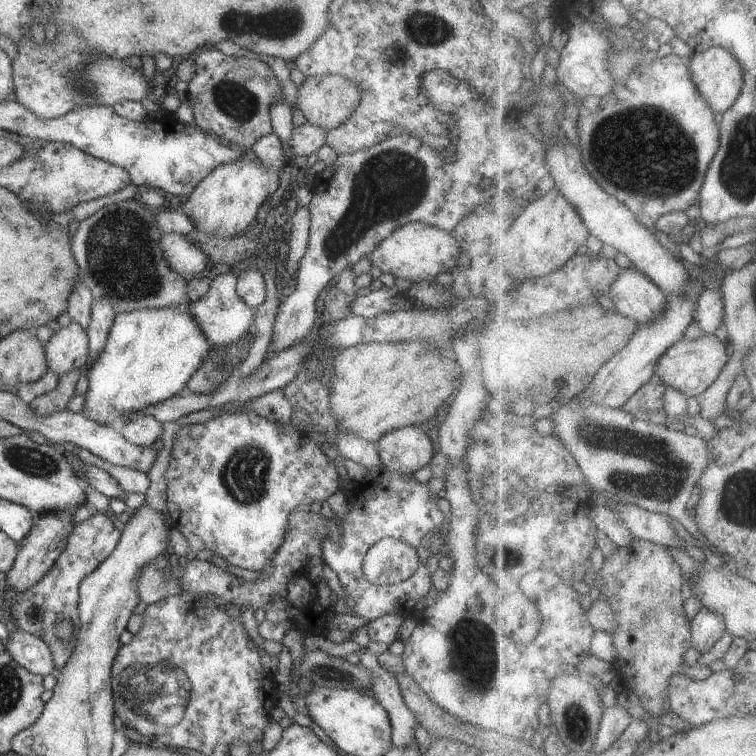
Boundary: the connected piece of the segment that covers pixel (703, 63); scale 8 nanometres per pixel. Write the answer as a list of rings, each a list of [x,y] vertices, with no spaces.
[[[718,46],[695,53],[691,59],[691,65],[694,82],[700,88],[702,96],[706,98],[708,104],[712,105],[712,110],[716,114],[725,114],[734,108],[746,86],[746,74],[744,74],[742,62],[727,48]]]

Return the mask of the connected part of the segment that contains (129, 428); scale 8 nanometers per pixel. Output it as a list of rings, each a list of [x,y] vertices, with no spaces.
[[[137,415],[125,421],[121,433],[130,444],[148,448],[161,438],[161,426],[162,423],[154,416]]]

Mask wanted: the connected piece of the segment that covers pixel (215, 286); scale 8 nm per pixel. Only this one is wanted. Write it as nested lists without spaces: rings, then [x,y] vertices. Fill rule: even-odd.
[[[230,272],[216,276],[209,284],[208,292],[196,302],[189,303],[190,314],[206,335],[211,347],[226,346],[240,340],[254,327],[256,310],[250,308],[237,293],[237,277]]]

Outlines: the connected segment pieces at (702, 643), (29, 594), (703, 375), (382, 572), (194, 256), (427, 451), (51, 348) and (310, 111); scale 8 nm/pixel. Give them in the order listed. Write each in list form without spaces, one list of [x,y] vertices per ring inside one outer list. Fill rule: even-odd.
[[[702,608],[693,620],[694,647],[706,654],[729,633],[726,618],[718,612]]]
[[[102,513],[89,517],[83,522],[77,523],[66,540],[66,548],[58,556],[50,572],[40,578],[32,588],[26,592],[18,592],[14,588],[4,587],[4,600],[7,610],[7,618],[10,626],[15,630],[24,631],[40,637],[49,644],[52,651],[52,660],[56,670],[61,671],[70,658],[73,646],[76,642],[79,629],[79,584],[84,576],[94,572],[98,565],[112,554],[121,537],[121,531],[113,524],[112,520]],[[58,620],[70,620],[74,634],[70,640],[58,640],[54,634],[54,626]]]
[[[715,334],[702,335],[698,339],[688,341],[679,340],[674,347],[664,354],[664,358],[658,364],[656,374],[667,382],[668,386],[684,391],[689,397],[701,399],[702,395],[720,378],[724,369],[728,366],[731,359],[728,354],[728,344]]]
[[[392,537],[378,540],[364,556],[362,570],[375,585],[396,585],[411,578],[419,567],[416,548]]]
[[[163,234],[160,238],[160,250],[168,261],[168,266],[186,280],[201,276],[209,261],[208,256],[183,234]]]
[[[419,425],[384,434],[377,442],[380,462],[398,474],[413,475],[432,463],[432,440]]]
[[[73,321],[53,334],[44,350],[49,370],[59,376],[77,368],[84,371],[85,364],[92,362],[86,329]]]
[[[316,75],[312,77],[305,77],[304,82],[298,85],[298,100],[294,104],[294,109],[298,108],[307,122],[324,130],[334,130],[338,126],[342,126],[352,112],[358,108],[360,98],[362,98],[362,90],[356,82],[346,80],[338,75]]]

